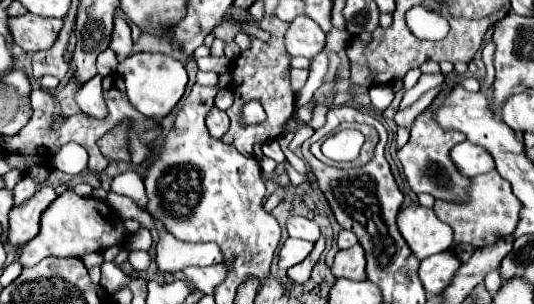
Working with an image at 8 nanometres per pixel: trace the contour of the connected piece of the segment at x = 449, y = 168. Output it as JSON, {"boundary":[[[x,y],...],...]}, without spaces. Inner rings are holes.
{"boundary":[[[437,97],[433,105],[415,119],[413,129],[411,129],[411,139],[405,147],[399,149],[399,161],[403,163],[405,175],[409,179],[409,185],[415,193],[429,193],[435,199],[465,199],[465,191],[469,191],[469,177],[467,175],[457,175],[457,167],[453,167],[453,161],[449,159],[449,151],[465,141],[463,133],[457,131],[443,131],[435,121],[433,121],[433,111],[445,101],[443,97]]]}

